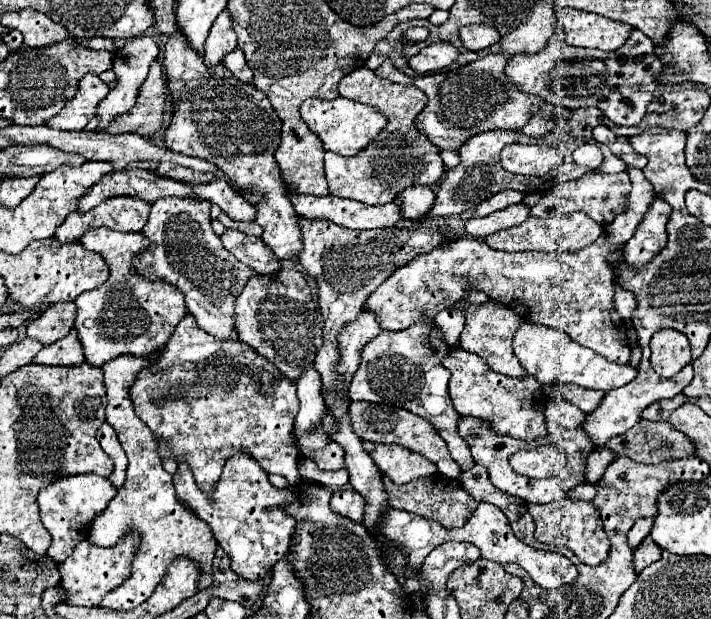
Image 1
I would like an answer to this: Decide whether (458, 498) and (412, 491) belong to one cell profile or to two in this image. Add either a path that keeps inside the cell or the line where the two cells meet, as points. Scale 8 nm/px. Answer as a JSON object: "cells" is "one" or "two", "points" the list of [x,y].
{"cells":"one","points":[[435,498]]}

